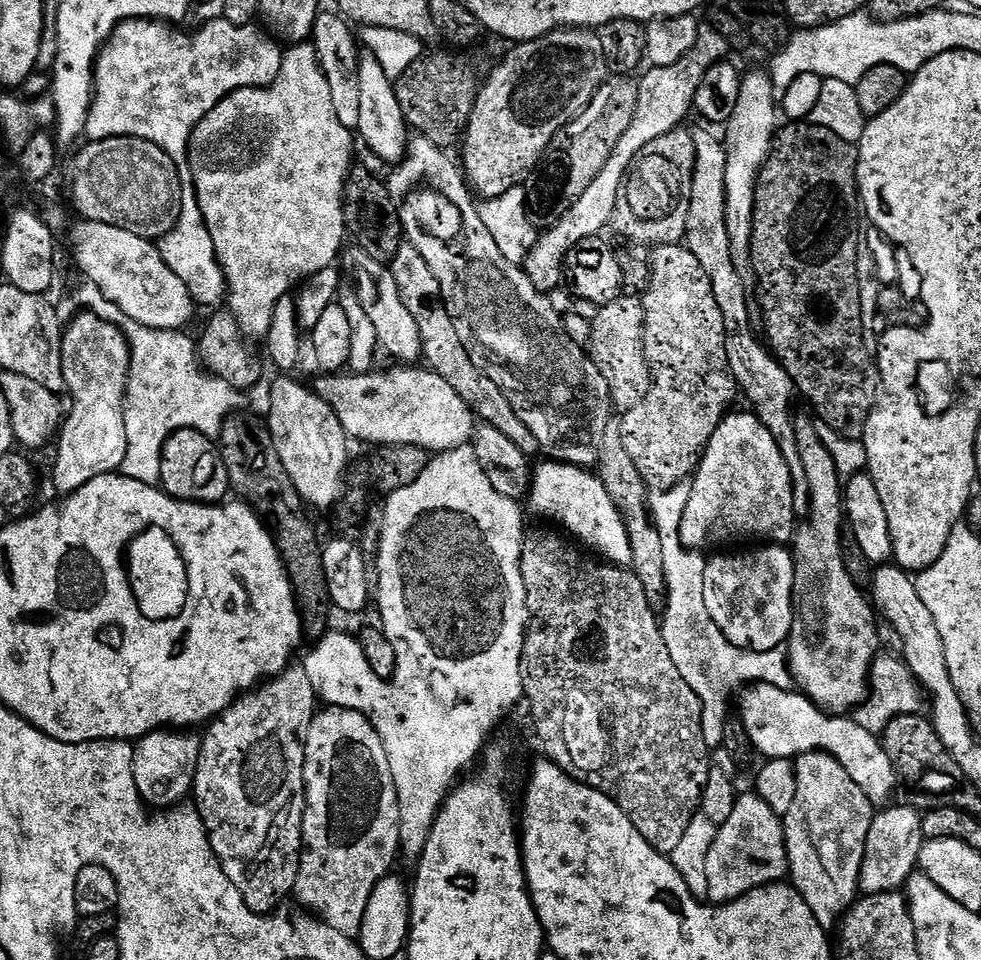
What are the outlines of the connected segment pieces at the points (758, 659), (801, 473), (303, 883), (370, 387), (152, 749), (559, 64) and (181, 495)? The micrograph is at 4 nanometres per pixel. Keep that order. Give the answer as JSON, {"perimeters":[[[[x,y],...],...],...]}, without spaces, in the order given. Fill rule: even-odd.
{"perimeters":[[[[681,482],[670,489],[661,489],[655,491],[649,499],[649,509],[652,513],[653,524],[658,530],[659,538],[662,540],[663,552],[663,572],[666,574],[667,590],[665,592],[665,606],[662,610],[661,617],[661,632],[663,640],[666,642],[667,650],[670,652],[671,661],[674,664],[696,664],[696,662],[704,662],[704,666],[714,670],[716,666],[723,668],[730,674],[738,676],[744,680],[743,683],[763,683],[763,684],[779,684],[787,685],[790,680],[790,673],[787,665],[787,653],[783,649],[776,649],[768,652],[750,652],[745,648],[734,646],[720,630],[717,629],[717,624],[709,616],[709,611],[706,610],[705,604],[705,566],[707,557],[701,551],[687,550],[681,541],[681,522],[682,514],[686,510],[686,503],[689,501],[691,483]]],[[[740,332],[737,336],[729,335],[726,342],[728,366],[732,379],[736,381],[742,396],[752,403],[751,411],[760,419],[762,426],[766,426],[766,430],[770,430],[770,434],[778,442],[779,449],[782,450],[787,466],[791,470],[795,510],[797,515],[804,516],[808,514],[804,508],[804,498],[809,498],[809,482],[806,479],[806,470],[802,466],[801,454],[797,446],[794,411],[792,412],[794,385],[784,365],[763,343],[761,344],[748,332]]],[[[325,707],[317,711],[312,719],[312,724],[308,727],[305,736],[304,748],[304,784],[305,784],[305,809],[303,816],[303,838],[302,844],[305,848],[300,855],[300,870],[296,885],[293,888],[294,898],[303,909],[314,914],[321,912],[322,920],[328,924],[333,930],[341,932],[348,937],[359,937],[360,927],[362,926],[362,918],[366,914],[366,902],[370,898],[370,894],[374,890],[374,886],[391,873],[391,868],[395,858],[400,854],[400,812],[398,804],[398,794],[396,792],[396,784],[394,784],[393,775],[391,773],[389,759],[386,757],[384,744],[377,734],[377,730],[371,725],[368,719],[356,711],[342,710],[335,707]],[[342,880],[345,880],[349,888],[341,888]]],[[[396,366],[389,372],[371,370],[360,375],[320,374],[314,384],[314,391],[323,402],[329,404],[342,424],[342,430],[353,441],[365,440],[368,444],[383,446],[418,446],[430,454],[449,452],[455,448],[465,447],[473,437],[478,421],[472,411],[458,398],[458,390],[446,382],[437,372],[424,366]]],[[[157,730],[146,734],[142,739],[135,741],[134,762],[132,773],[134,782],[140,791],[140,797],[144,799],[145,805],[152,810],[168,810],[179,805],[184,795],[193,791],[196,782],[196,767],[200,761],[201,737],[191,736],[193,733],[188,730]]],[[[555,28],[544,36],[517,43],[507,64],[486,80],[475,120],[470,120],[462,136],[462,172],[471,191],[485,201],[507,197],[508,191],[535,169],[554,136],[587,107],[609,76],[600,33],[591,28]]],[[[179,428],[174,435],[164,443],[164,449],[162,450],[162,466],[160,467],[160,483],[159,487],[163,491],[167,492],[169,496],[174,497],[176,500],[189,500],[192,504],[220,504],[221,501],[225,499],[224,495],[229,495],[230,485],[228,482],[228,471],[224,465],[224,460],[220,456],[220,449],[218,447],[217,441],[211,436],[203,436],[198,430],[193,428]]]]}

